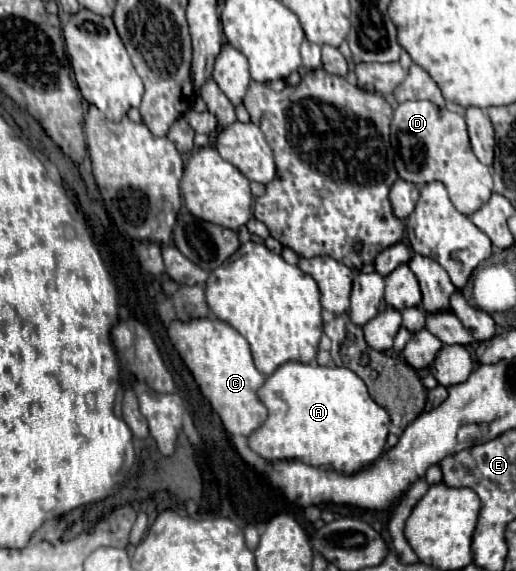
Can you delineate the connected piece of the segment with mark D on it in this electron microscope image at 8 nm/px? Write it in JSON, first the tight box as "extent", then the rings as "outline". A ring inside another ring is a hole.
{"extent":[391,100,491,214],"outline":[[[427,100],[403,102],[393,114],[391,146],[395,150],[395,170],[405,182],[413,182],[417,186],[435,180],[443,182],[453,206],[461,214],[475,214],[491,198],[491,172],[471,152],[465,118],[461,114],[441,110]]]}

